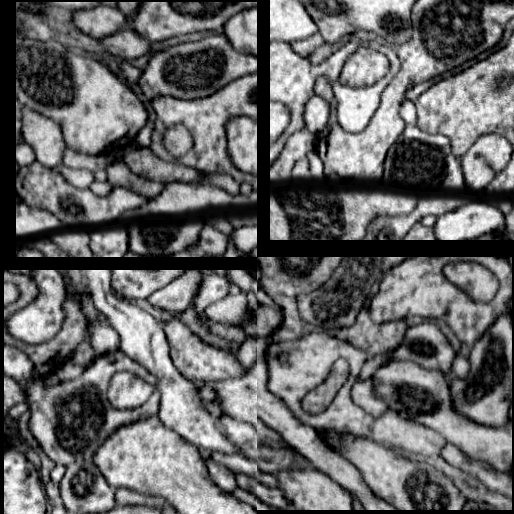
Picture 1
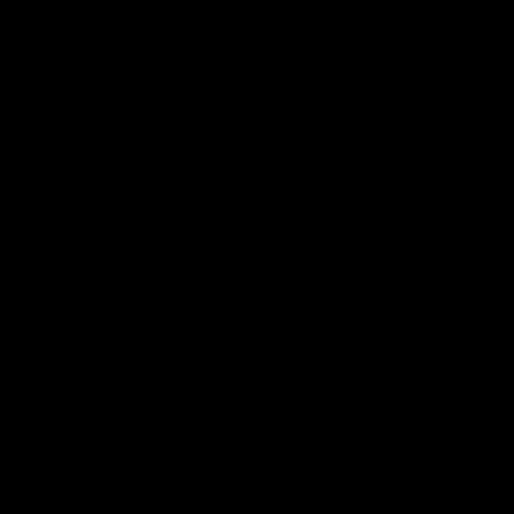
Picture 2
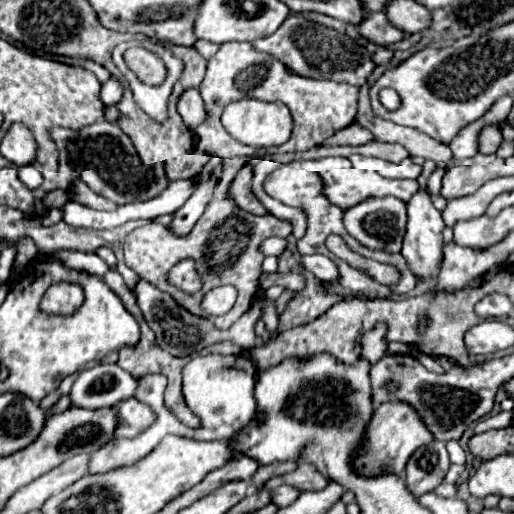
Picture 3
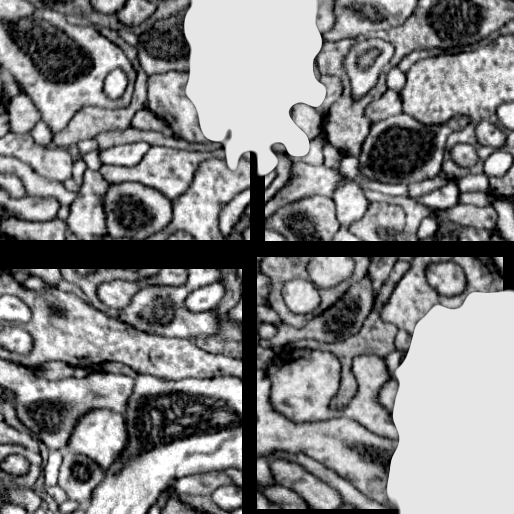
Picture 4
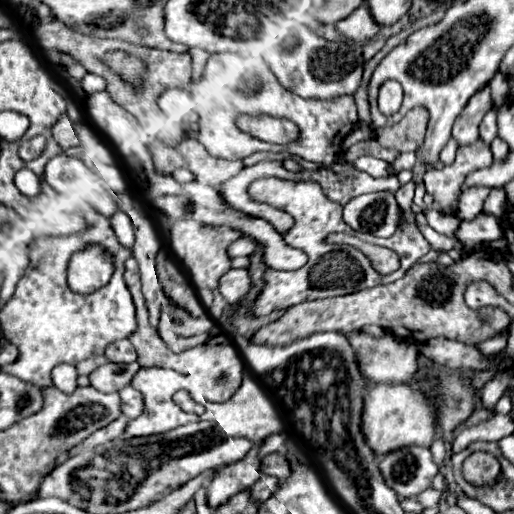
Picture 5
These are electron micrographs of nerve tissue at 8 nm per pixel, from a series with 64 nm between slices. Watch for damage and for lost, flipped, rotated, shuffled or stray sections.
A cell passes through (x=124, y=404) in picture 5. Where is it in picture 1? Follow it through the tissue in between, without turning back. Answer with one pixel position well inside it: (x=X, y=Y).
(x=362, y=393)

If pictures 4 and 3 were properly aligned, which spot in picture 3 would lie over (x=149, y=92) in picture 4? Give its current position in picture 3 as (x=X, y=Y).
(x=351, y=106)

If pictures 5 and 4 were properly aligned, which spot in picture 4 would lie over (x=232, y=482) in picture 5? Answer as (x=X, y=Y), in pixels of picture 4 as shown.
(x=307, y=482)

